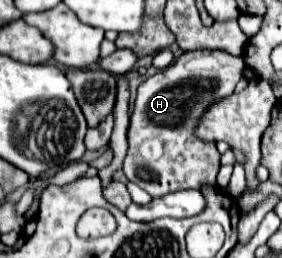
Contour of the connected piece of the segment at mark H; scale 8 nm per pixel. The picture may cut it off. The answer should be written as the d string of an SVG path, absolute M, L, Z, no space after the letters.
M190 51L164 71L142 81L136 95L136 107L130 117L128 153L122 167L128 181L136 183L152 197L162 197L182 189L202 189L204 185L230 195L228 189L222 189L216 183L220 169L216 143L198 141L196 127L212 103L234 93L242 69L242 57L234 57L224 51Z

